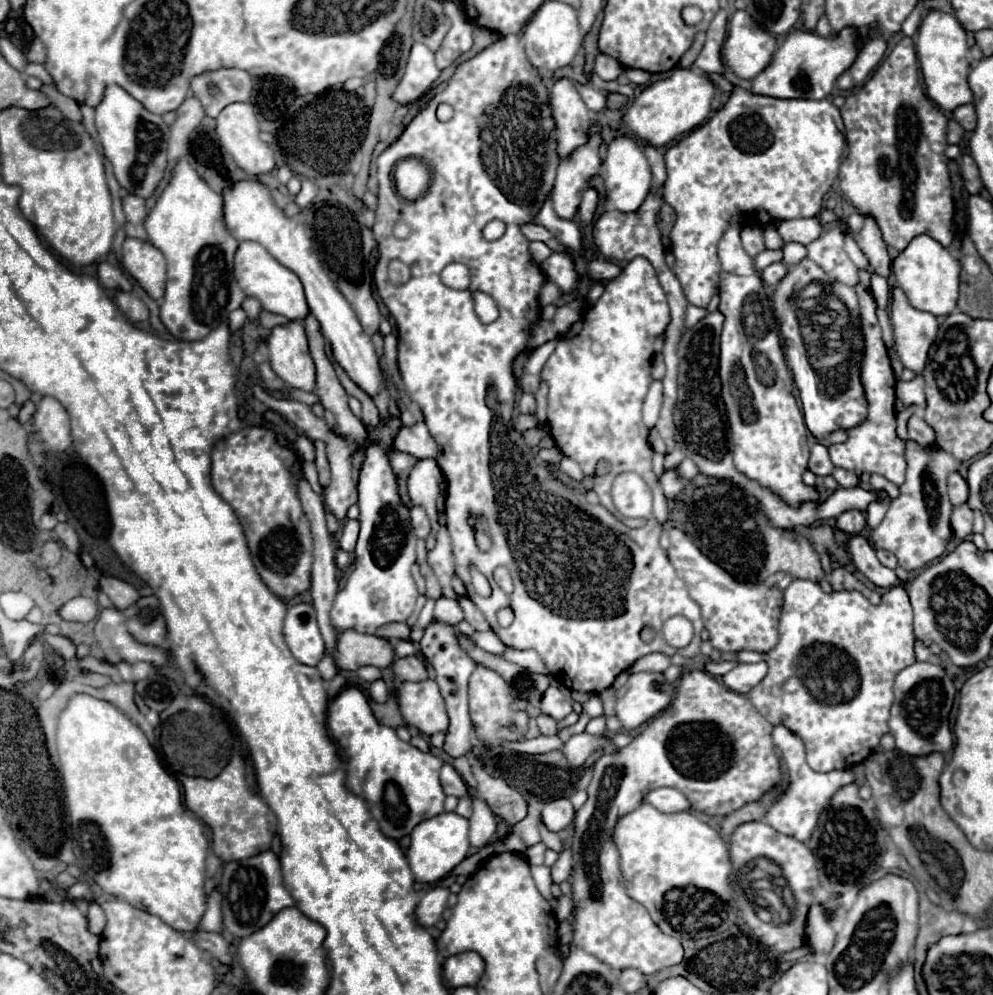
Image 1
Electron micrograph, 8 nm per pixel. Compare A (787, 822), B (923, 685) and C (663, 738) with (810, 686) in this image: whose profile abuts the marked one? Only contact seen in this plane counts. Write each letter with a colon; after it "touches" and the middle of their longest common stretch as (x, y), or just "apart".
A: touches (805, 752)
B: touches (893, 693)
C: touches (759, 712)

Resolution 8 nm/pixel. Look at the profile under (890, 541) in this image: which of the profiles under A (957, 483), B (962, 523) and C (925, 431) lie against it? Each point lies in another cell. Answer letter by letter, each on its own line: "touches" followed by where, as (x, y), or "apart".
A: touches (947, 487)
B: touches (950, 523)
C: touches (920, 443)

